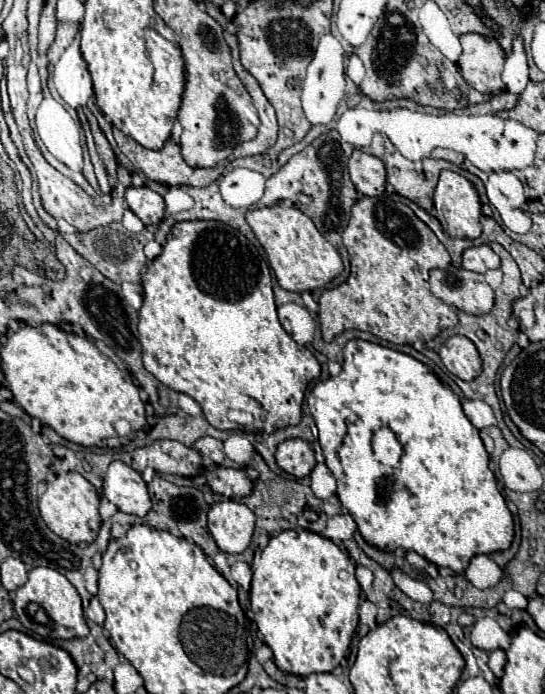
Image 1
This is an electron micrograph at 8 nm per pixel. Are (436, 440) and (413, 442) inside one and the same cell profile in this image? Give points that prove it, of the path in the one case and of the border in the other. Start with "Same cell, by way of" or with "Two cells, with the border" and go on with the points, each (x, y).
Same cell, by way of (433, 451)

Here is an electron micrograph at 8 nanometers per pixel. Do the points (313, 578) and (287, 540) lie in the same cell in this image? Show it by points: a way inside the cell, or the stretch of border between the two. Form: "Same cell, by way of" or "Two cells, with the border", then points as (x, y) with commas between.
Same cell, by way of (303, 557)

